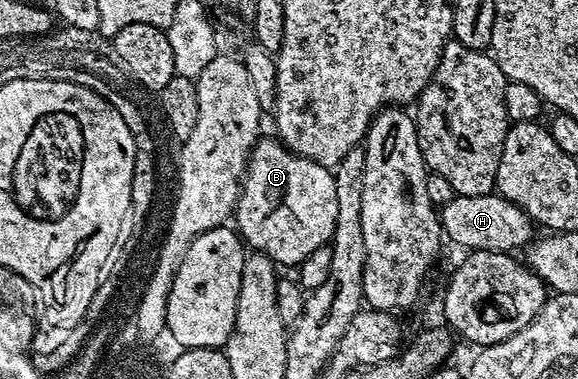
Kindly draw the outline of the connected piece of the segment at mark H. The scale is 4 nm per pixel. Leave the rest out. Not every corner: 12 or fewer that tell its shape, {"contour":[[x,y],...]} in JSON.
{"contour":[[496,194],[440,205],[444,239],[469,252],[528,249],[533,219]]}

